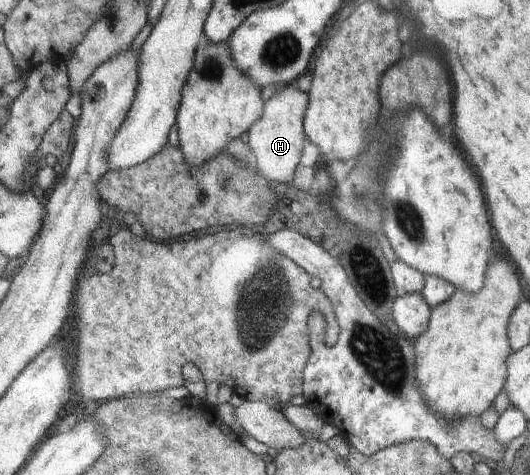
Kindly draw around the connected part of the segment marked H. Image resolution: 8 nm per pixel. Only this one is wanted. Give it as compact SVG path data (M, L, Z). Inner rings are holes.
M295 84L278 88L265 103L265 112L261 119L248 132L247 143L253 151L253 164L268 181L288 185L294 181L294 175L296 175L298 165L301 164L307 140L305 132L306 98L307 93L299 90Z

